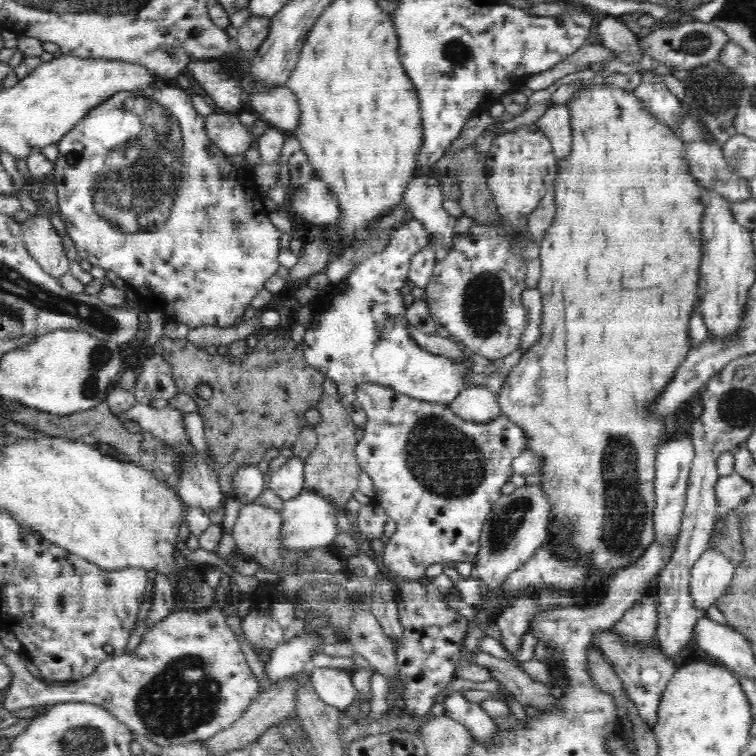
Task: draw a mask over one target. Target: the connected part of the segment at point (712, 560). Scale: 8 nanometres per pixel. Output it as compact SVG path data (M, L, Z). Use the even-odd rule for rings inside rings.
M716 548L705 550L692 565L689 594L697 610L707 610L724 596L736 565Z

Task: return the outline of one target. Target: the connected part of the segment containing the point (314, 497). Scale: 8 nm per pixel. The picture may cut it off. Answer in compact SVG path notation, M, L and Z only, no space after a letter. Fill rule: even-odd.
M304 489L302 494L294 499L283 502L281 510L282 524L279 546L285 554L290 552L306 551L320 546L327 547L334 542L336 535L340 532L336 527L336 513L334 507L326 497L320 493Z

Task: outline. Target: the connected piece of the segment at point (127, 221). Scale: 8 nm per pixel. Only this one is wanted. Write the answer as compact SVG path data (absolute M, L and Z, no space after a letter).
M154 81L145 87L142 87L140 90L132 89L128 92L116 92L114 96L110 96L108 100L105 100L104 104L98 104L96 107L92 108L70 132L68 135L65 135L57 143L57 148L60 150L59 158L54 162L54 179L55 179L55 187L57 191L58 197L58 208L60 209L60 218L64 221L64 225L66 232L70 238L72 238L72 242L74 242L74 246L77 250L77 255L80 260L86 260L86 262L90 262L92 266L98 266L100 268L104 268L107 270L113 270L118 277L120 277L129 287L130 293L133 296L134 300L139 301L140 303L146 304L146 309L164 312L167 317L170 318L171 321L186 324L189 329L194 329L202 326L219 326L220 328L230 328L230 326L234 326L236 324L235 320L240 320L243 317L244 312L246 312L246 308L250 306L250 301L260 290L265 288L265 283L268 279L277 278L277 271L280 268L280 264L278 263L278 253L281 251L280 249L280 236L282 233L280 230L276 229L276 226L272 224L269 219L269 211L266 210L264 206L263 195L258 191L258 185L256 184L253 171L250 170L247 166L239 163L234 164L234 162L228 161L227 157L221 153L220 148L217 147L214 142L210 141L208 138L208 134L206 131L206 121L204 120L204 116L200 115L194 109L192 105L192 95L188 94L185 89L179 87L177 84L165 82L165 81Z

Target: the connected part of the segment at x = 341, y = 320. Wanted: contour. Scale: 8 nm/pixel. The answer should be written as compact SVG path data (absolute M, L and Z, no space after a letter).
M415 219L394 229L384 250L371 254L369 258L365 258L353 268L354 270L346 276L344 281L348 288L344 292L330 296L329 305L319 309L321 311L319 323L305 330L304 358L318 372L330 377L336 383L339 401L352 418L356 429L362 424L362 413L356 390L364 382L390 387L412 399L440 404L451 403L466 388L476 386L472 384L472 376L476 376L476 372L473 372L470 366L458 364L455 360L450 360L439 353L424 350L416 344L412 335L406 330L407 307L404 305L403 294L400 290L409 281L409 267L412 258L424 247L430 246L430 238L431 233L426 231L426 225Z

